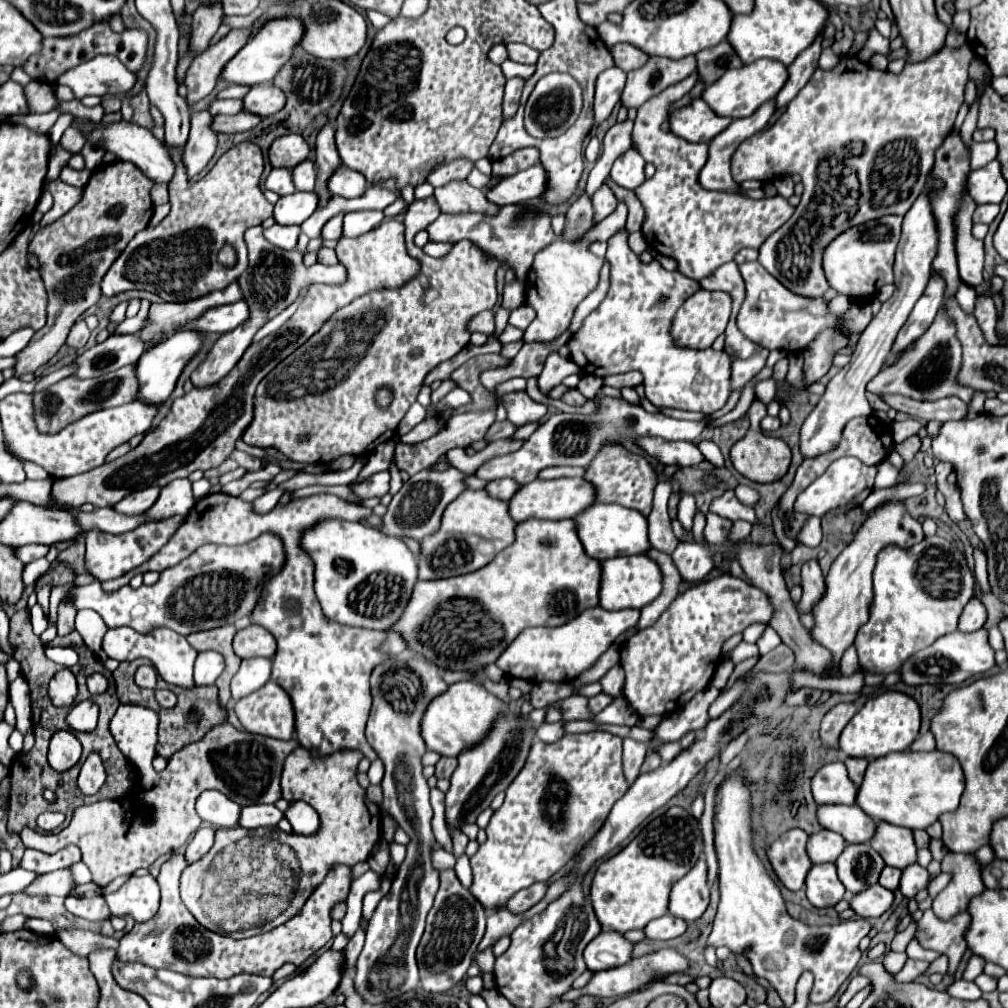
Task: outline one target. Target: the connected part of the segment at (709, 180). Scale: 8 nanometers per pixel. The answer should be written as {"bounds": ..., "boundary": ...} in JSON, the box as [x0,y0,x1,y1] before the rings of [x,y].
{"bounds":[699,101,775,199],"boundary":[[[765,101],[765,105],[761,105],[761,109],[757,109],[757,113],[753,113],[753,117],[743,117],[743,119],[735,119],[723,133],[719,133],[711,143],[709,143],[709,159],[699,175],[699,183],[709,189],[709,191],[725,191],[725,193],[741,193],[745,197],[751,197],[751,199],[763,199],[765,193],[763,189],[753,189],[753,191],[743,191],[741,185],[737,185],[731,177],[731,171],[729,171],[729,161],[731,161],[731,153],[737,149],[737,145],[741,141],[745,141],[749,135],[755,135],[757,131],[761,131],[767,121],[771,119],[771,115],[775,113],[773,109],[773,101]]]}

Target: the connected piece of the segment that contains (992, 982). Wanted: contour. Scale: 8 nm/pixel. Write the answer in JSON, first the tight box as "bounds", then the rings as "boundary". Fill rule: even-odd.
{"bounds":[975,973,999,991],"boundary":[[[981,973],[981,975],[975,979],[975,983],[977,983],[977,987],[979,987],[981,991],[995,991],[995,989],[997,989],[997,979],[999,979],[999,977],[991,977],[991,975]]]}

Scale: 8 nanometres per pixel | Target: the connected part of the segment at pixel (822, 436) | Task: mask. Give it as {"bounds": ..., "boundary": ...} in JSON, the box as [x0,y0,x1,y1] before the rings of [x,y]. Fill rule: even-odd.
{"bounds":[801,191,937,459],"boundary":[[[923,191],[903,221],[903,235],[901,235],[901,241],[897,247],[897,257],[895,257],[895,293],[893,293],[893,297],[883,303],[881,311],[865,327],[865,331],[861,333],[861,337],[857,341],[857,347],[853,351],[851,363],[847,363],[829,381],[827,391],[821,397],[819,405],[815,407],[815,411],[807,417],[807,421],[801,427],[801,453],[805,459],[817,457],[817,455],[833,449],[839,443],[841,431],[849,419],[873,413],[871,405],[865,399],[865,385],[881,371],[899,329],[907,321],[917,299],[923,295],[923,291],[929,283],[929,277],[931,277],[931,261],[933,261],[935,253],[937,253],[937,225],[933,221],[929,193]]]}

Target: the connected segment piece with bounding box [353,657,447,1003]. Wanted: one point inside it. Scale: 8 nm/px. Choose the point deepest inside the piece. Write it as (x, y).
(387, 967)

